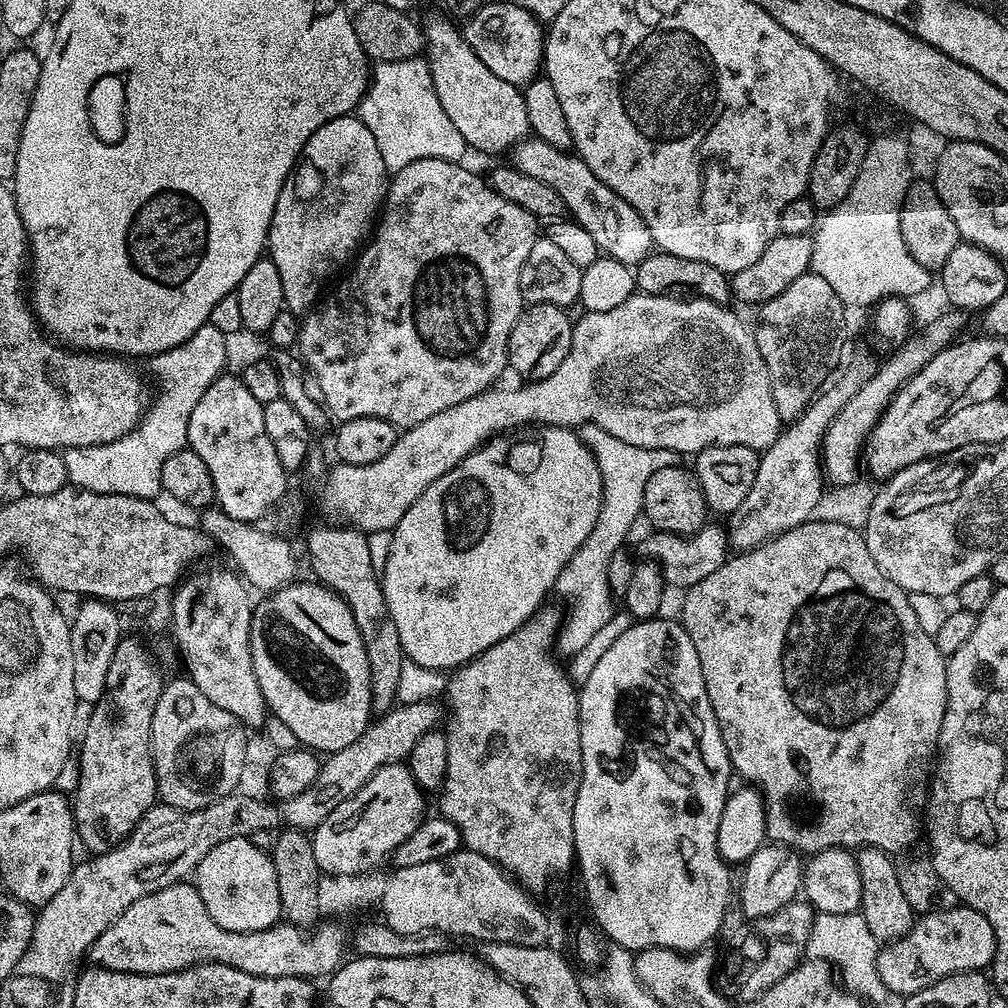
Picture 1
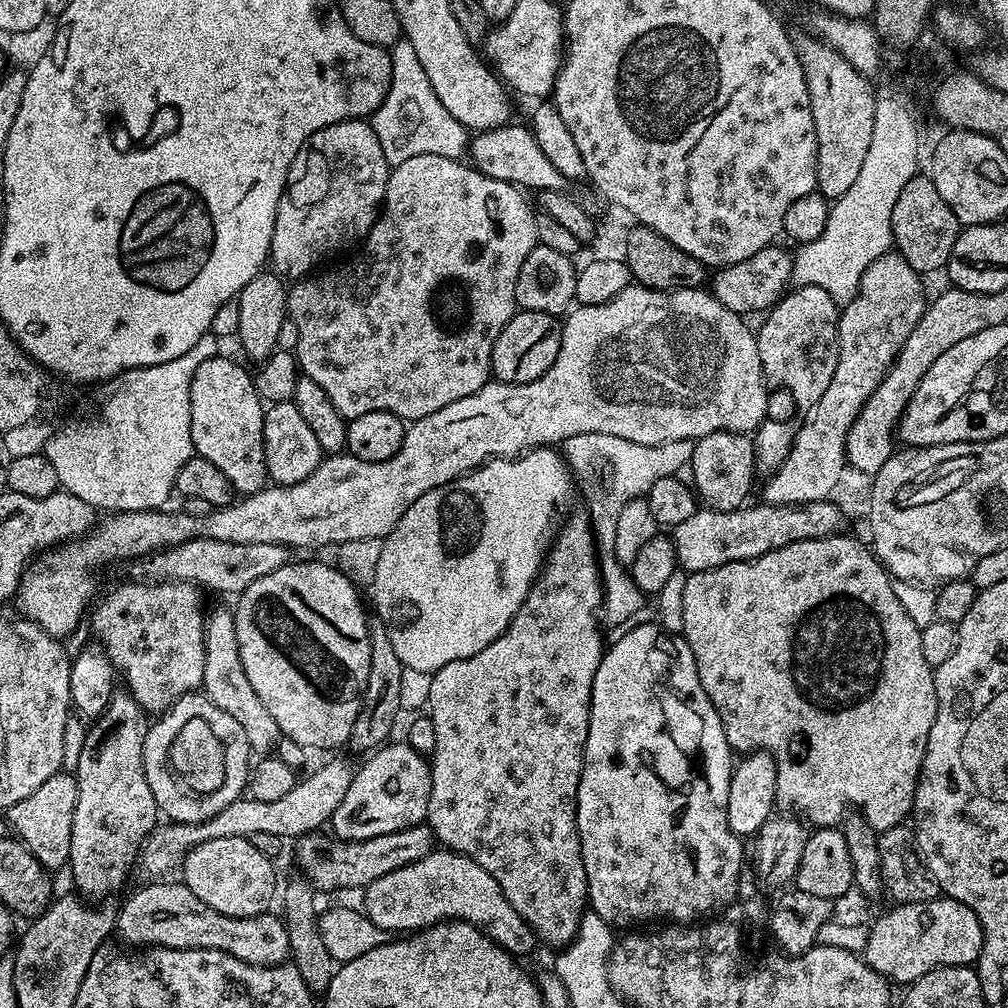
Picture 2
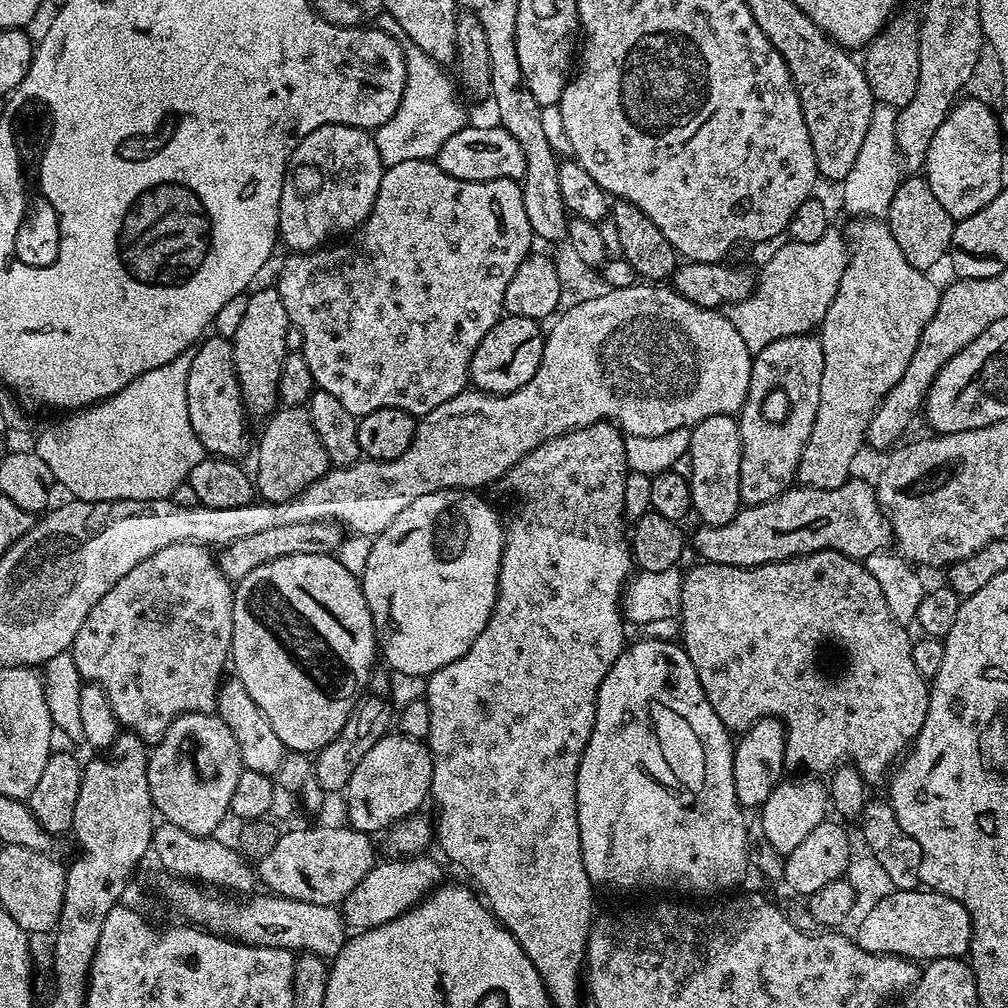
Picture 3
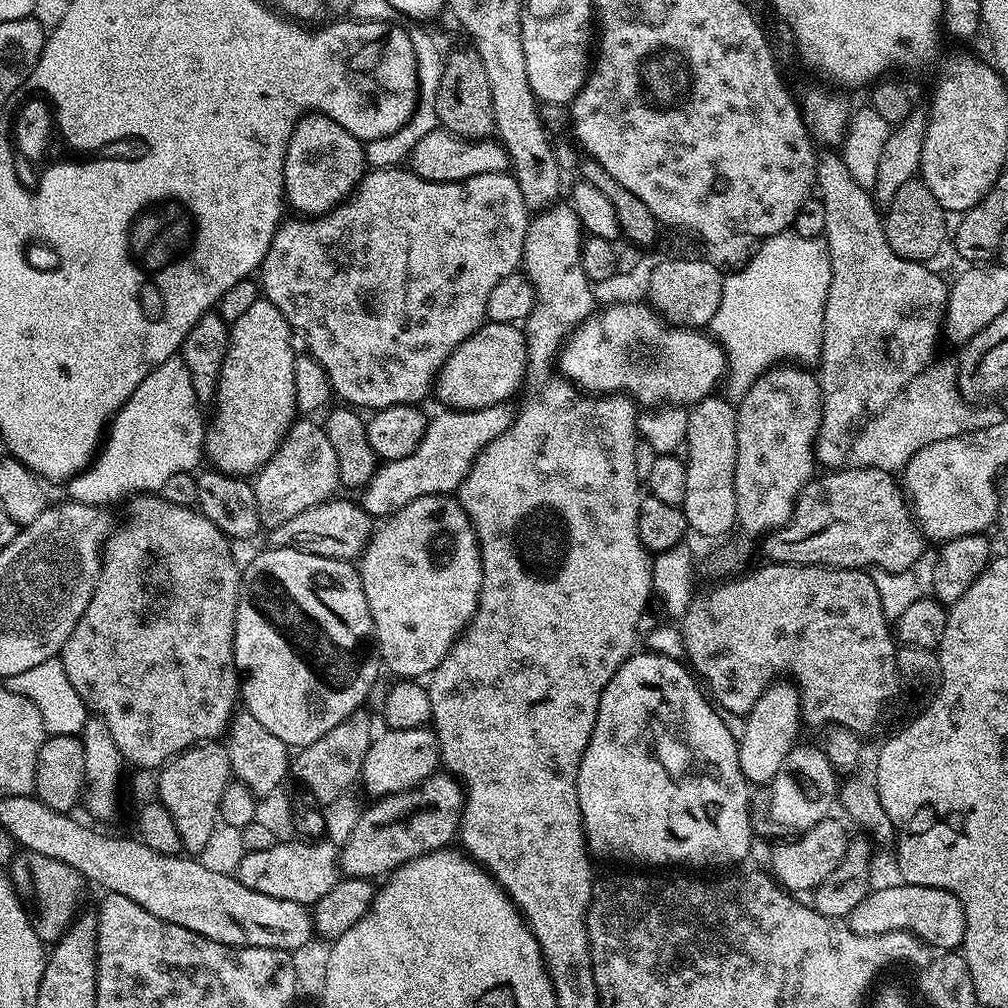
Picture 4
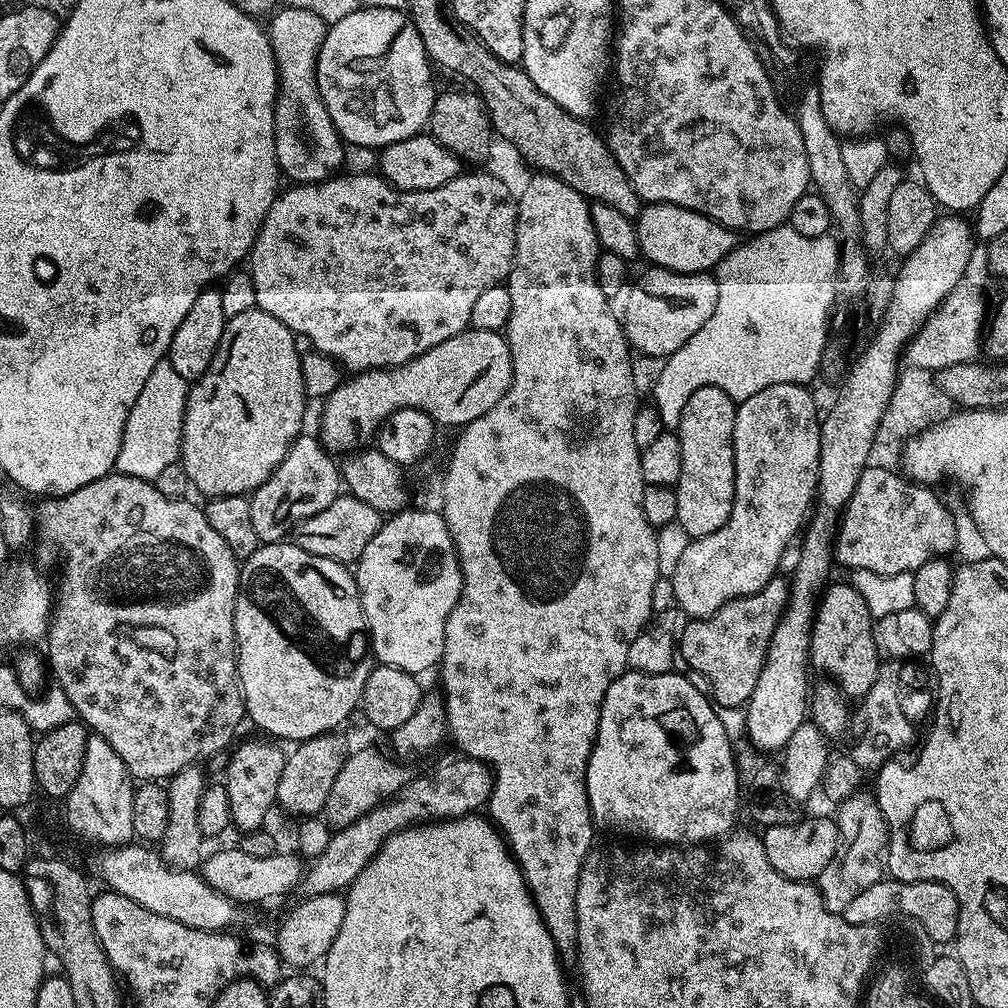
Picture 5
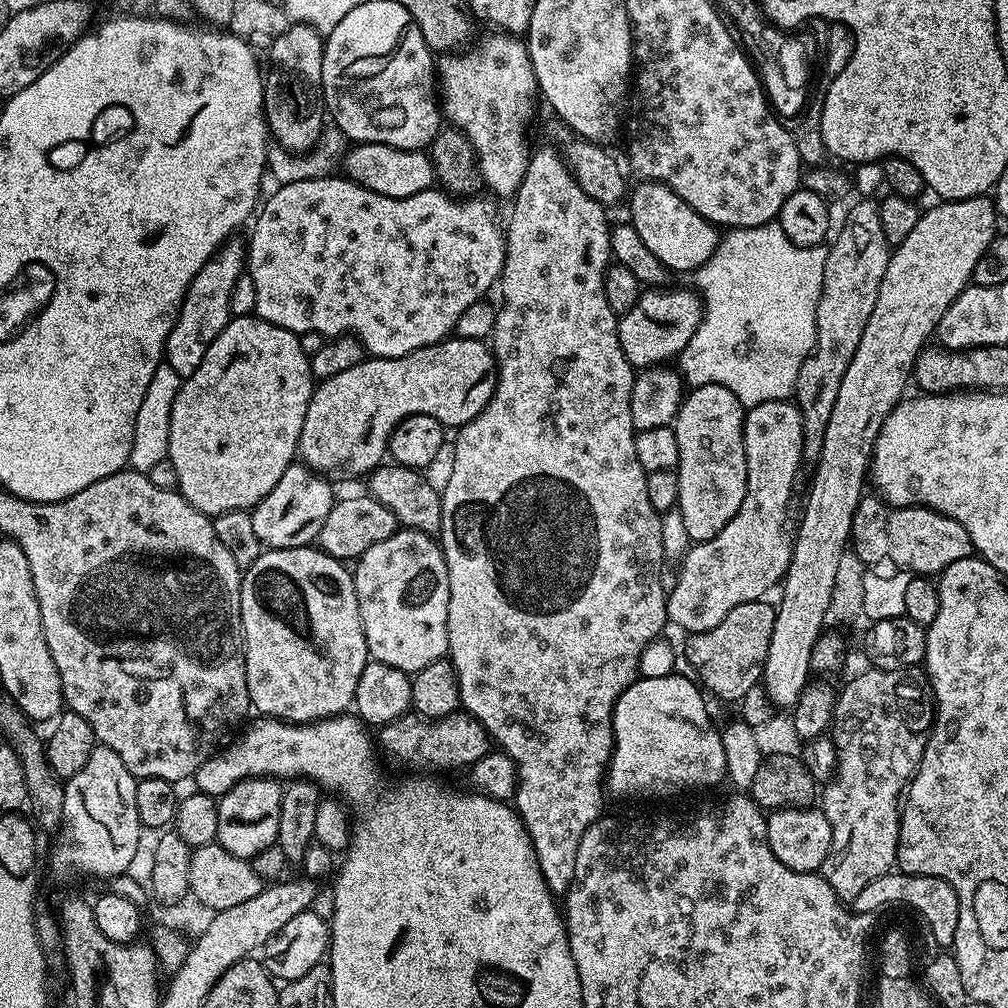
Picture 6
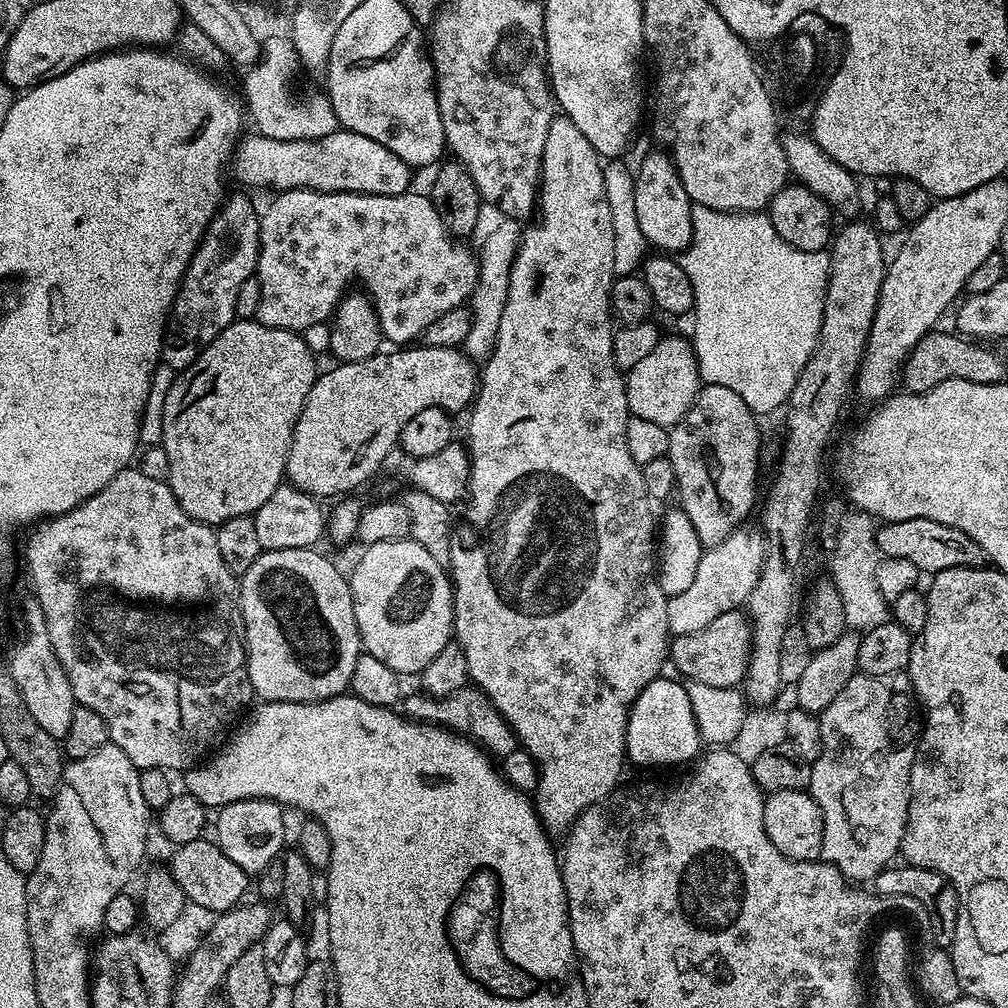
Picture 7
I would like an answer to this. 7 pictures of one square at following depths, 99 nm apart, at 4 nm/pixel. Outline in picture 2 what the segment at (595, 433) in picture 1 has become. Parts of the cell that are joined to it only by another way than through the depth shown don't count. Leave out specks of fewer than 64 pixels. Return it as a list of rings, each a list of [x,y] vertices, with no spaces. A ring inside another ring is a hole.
[[[574,434],[574,438],[566,438],[562,445],[562,455],[568,462],[569,468],[572,469],[573,477],[577,481],[584,480],[588,477],[592,481],[598,482],[604,474],[604,468],[596,464],[596,452],[602,459],[608,463],[608,493],[605,494],[602,489],[595,490],[592,498],[588,502],[587,519],[592,526],[592,534],[596,538],[596,555],[600,562],[600,582],[604,585],[604,602],[602,605],[602,620],[605,625],[611,626],[626,620],[630,614],[637,613],[638,609],[646,604],[645,593],[638,590],[636,583],[632,581],[631,571],[624,567],[615,558],[614,538],[615,523],[618,520],[619,511],[632,499],[643,497],[658,482],[658,478],[675,476],[683,473],[691,465],[693,441],[679,440],[678,442],[666,442],[658,446],[642,446],[638,442],[626,442],[626,438],[614,438],[613,436],[595,436],[594,434]]]

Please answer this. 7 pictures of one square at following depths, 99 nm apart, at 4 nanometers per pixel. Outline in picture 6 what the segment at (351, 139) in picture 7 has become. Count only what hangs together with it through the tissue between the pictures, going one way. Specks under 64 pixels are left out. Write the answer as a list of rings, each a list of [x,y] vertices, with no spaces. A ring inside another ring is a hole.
[[[353,143],[342,156],[342,172],[355,184],[360,184],[366,190],[374,190],[374,194],[386,194],[386,198],[410,198],[410,194],[418,194],[433,187],[436,179],[432,157],[427,151],[419,148],[395,148],[389,144]]]

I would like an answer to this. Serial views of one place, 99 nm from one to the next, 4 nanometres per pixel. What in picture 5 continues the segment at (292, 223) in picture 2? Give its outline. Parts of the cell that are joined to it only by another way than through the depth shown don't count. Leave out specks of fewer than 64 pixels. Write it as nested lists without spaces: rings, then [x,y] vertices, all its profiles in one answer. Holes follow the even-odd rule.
[[[281,7],[267,21],[266,31],[268,41],[272,46],[272,53],[276,59],[276,79],[278,81],[278,95],[276,97],[276,161],[280,164],[280,171],[289,181],[297,184],[321,184],[323,180],[331,180],[344,168],[346,155],[345,141],[340,139],[340,129],[336,121],[330,118],[328,107],[320,96],[316,85],[316,63],[318,54],[322,50],[322,42],[326,42],[330,24],[314,14],[311,10]]]

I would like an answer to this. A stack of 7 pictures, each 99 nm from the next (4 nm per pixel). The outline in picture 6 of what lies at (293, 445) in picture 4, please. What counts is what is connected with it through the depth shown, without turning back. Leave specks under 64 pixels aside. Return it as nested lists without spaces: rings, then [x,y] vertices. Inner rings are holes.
[[[294,462],[278,478],[274,490],[262,498],[255,508],[251,509],[254,530],[258,534],[261,545],[270,548],[306,548],[319,537],[322,522],[326,522],[326,514],[330,514],[334,503],[332,488],[327,479],[319,472],[305,466],[302,462]]]

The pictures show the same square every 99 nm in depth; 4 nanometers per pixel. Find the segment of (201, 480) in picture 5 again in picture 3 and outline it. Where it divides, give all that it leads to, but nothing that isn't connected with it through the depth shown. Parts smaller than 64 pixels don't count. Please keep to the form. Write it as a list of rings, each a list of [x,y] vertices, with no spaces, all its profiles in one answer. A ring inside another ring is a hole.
[[[275,286],[258,288],[248,296],[246,315],[238,326],[238,334],[234,334],[230,339],[244,407],[253,417],[264,418],[275,412],[278,407],[276,391],[282,374],[282,362],[289,353],[286,346],[286,330],[289,323],[286,306],[282,306],[282,298]]]

